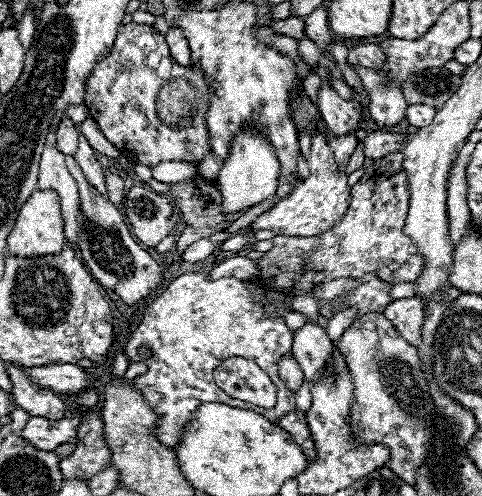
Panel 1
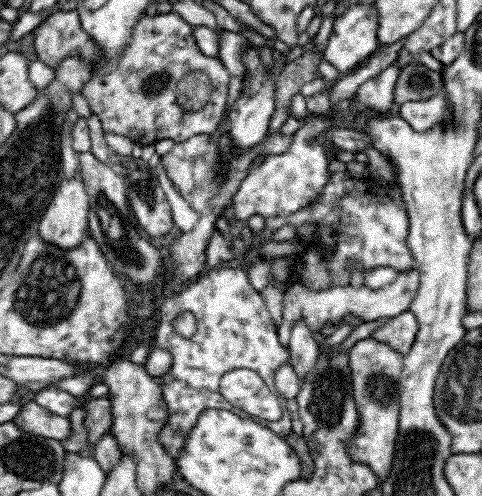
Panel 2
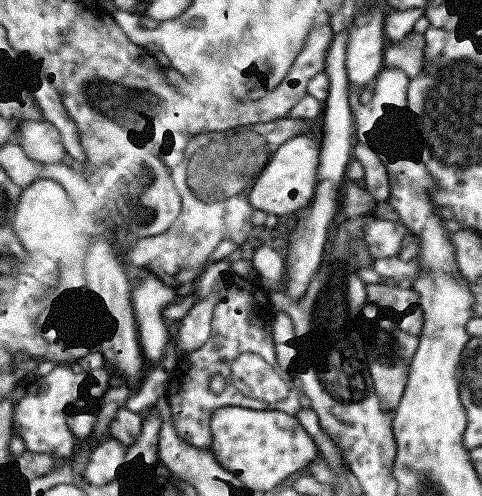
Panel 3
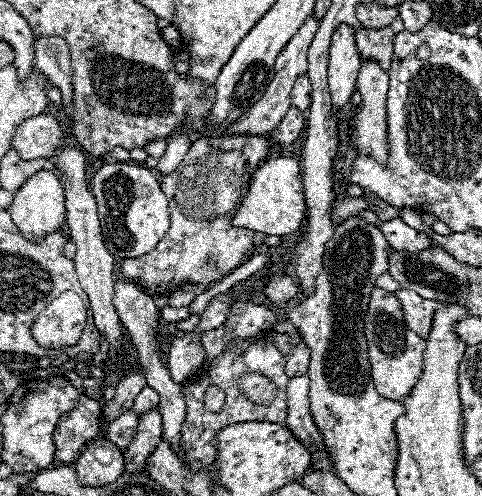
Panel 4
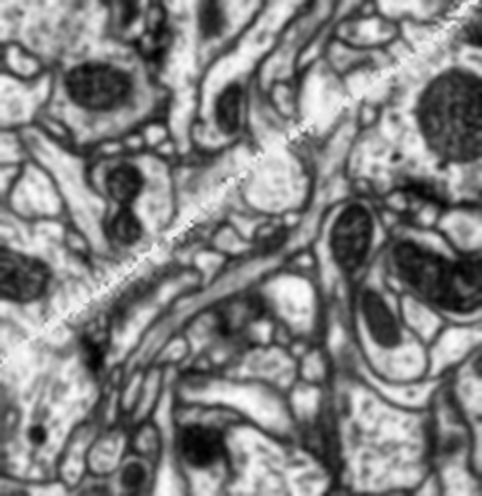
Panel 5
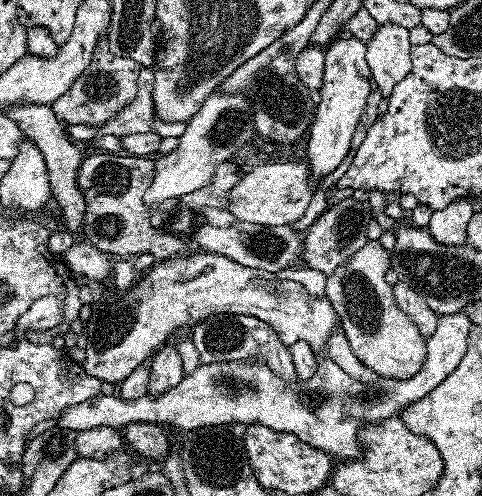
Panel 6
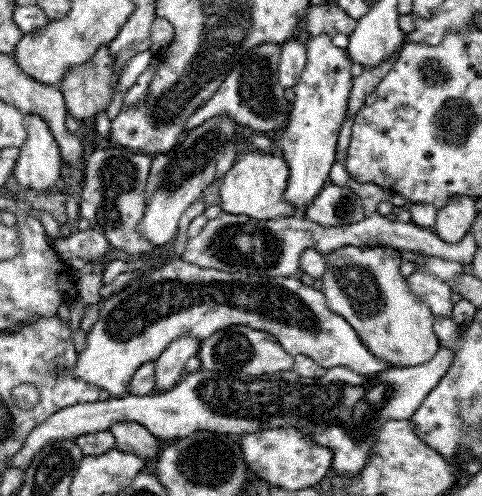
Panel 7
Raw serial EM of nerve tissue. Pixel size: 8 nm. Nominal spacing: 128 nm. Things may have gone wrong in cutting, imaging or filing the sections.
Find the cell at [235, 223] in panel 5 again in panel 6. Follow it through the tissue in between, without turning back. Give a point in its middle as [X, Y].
[218, 217]

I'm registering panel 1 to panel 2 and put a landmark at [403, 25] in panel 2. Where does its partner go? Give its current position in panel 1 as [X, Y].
[415, 22]

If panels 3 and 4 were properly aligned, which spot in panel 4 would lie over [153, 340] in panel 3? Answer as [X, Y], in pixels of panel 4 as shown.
[146, 357]

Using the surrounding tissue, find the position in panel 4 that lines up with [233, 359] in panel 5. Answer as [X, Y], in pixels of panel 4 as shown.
[234, 374]

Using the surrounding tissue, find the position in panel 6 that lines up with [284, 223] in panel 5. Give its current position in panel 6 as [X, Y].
[280, 233]

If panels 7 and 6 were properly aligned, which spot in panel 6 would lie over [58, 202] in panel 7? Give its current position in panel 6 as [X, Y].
[43, 211]

